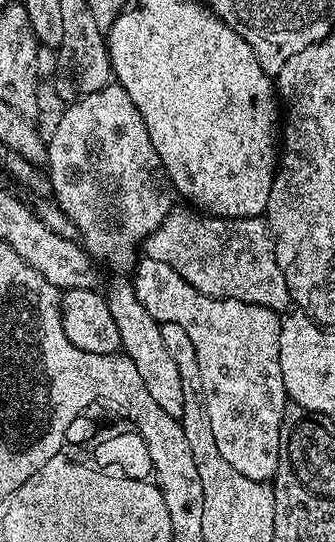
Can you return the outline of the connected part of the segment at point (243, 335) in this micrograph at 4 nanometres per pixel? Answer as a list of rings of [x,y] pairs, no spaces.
[[[148,256],[137,262],[134,275],[134,293],[144,311],[162,325],[176,323],[184,327],[192,347],[196,347],[216,451],[240,475],[269,482],[282,454],[280,427],[288,404],[280,371],[282,317],[268,307],[204,295],[172,267]]]

